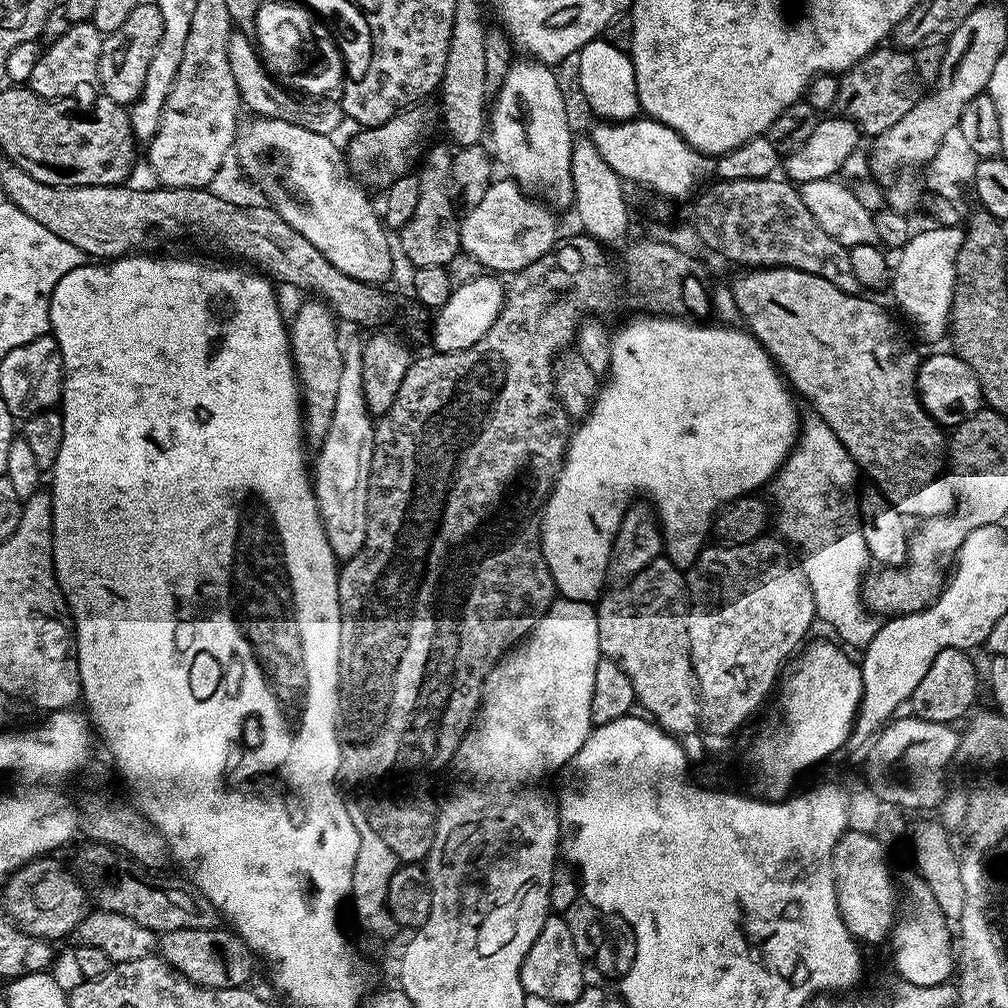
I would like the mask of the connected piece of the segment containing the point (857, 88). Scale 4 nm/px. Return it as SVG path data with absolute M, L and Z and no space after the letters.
M881 46L839 77L836 99L839 115L851 120L865 137L881 136L894 122L902 122L920 101L922 83L912 55L911 51L895 46Z

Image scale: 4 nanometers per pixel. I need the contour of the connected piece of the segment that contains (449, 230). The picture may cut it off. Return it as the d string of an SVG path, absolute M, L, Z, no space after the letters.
M451 147L432 148L424 156L424 169L419 169L420 189L414 218L410 218L410 222L406 222L406 226L398 232L400 248L404 251L405 258L412 263L413 269L422 266L447 266L456 255L462 252L460 220L458 212L456 216L457 205L454 203L454 189L451 185L452 153Z

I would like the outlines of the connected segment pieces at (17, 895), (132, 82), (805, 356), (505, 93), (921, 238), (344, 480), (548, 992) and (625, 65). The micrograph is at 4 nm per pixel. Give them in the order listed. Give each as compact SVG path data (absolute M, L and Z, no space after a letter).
M37 858L13 872L2 888L2 907L26 934L36 936L39 940L57 942L63 936L71 937L75 933L82 918L90 911L90 901L77 873L69 865L68 869L52 859L56 858Z
M142 2L134 10L130 10L130 18L118 26L118 30L104 36L104 45L100 51L98 62L98 84L103 95L114 102L130 106L140 99L146 86L146 70L150 70L150 60L158 50L162 38L162 14L155 2Z
M754 268L741 271L741 273L741 276L731 278L730 285L734 302L737 303L738 310L741 312L743 325L766 349L785 381L797 393L800 391L812 403L811 411L824 419L826 426L830 426L830 430L834 430L838 442L842 442L842 446L846 446L846 450L853 462L856 463L857 469L863 475L865 472L872 479L869 481L874 487L888 499L890 506L894 506L894 510L898 510L906 518L946 516L953 511L956 507L956 489L952 487L947 475L940 476L940 471L945 471L946 468L946 432L934 422L934 418L930 418L930 414L922 406L920 395L916 392L918 355L916 356L915 350L904 341L899 326L874 301L866 300L863 297L865 295L838 290L838 286L834 286L834 282L826 282L826 278L818 278L818 274L806 274L797 268Z
M520 58L510 64L509 73L490 104L490 148L495 163L499 167L501 164L521 188L539 194L559 210L567 204L569 207L574 200L570 170L574 131L568 125L568 108L552 72L555 71L549 65L531 58Z
M935 226L936 228L928 228L926 230L922 230L918 233L916 231L909 237L907 243L904 244L904 247L899 251L898 262L894 264L891 276L890 276L890 292L893 292L894 298L899 306L899 308L910 318L911 322L914 324L916 328L916 332L919 338L924 342L934 342L940 339L943 334L945 334L948 330L948 325L951 317L951 309L952 309L952 300L953 300L953 288L956 285L956 262L957 262L957 251L961 246L961 238L963 233L957 227L944 227L944 226Z
M345 339L342 379L338 382L338 398L334 400L334 418L323 443L318 446L316 469L310 472L320 521L324 524L330 550L341 561L351 560L366 542L368 521L368 483L374 454L376 430L374 417L368 411L362 394L362 344L358 339Z
M550 914L543 923L538 938L534 940L529 953L523 959L519 980L527 997L538 997L554 1001L557 1006L567 1006L576 1001L586 987L584 968L585 963L578 956L572 933L563 915Z
M597 38L580 48L576 56L578 86L595 119L605 123L629 122L641 111L637 76L631 55L625 50Z

